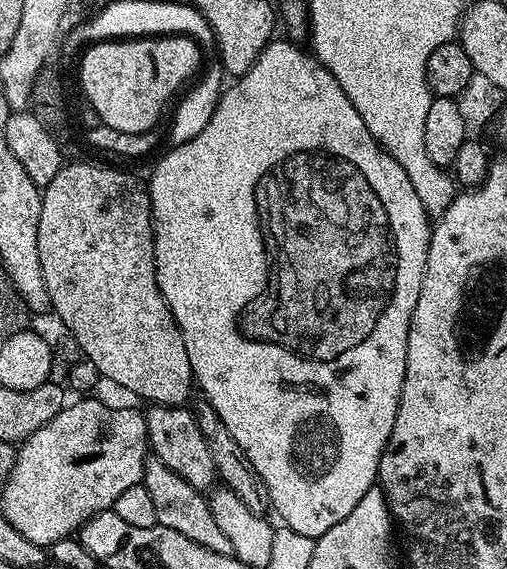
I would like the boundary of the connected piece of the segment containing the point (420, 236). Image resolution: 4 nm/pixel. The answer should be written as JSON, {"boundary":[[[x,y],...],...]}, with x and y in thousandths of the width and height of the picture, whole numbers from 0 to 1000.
{"boundary":[[[536,70],[513,91],[513,98],[497,112],[497,120],[487,130],[475,132],[467,139],[464,151],[448,149],[436,163],[430,186],[418,197],[416,209],[404,220],[402,228],[369,251],[355,251],[335,260],[335,265],[312,285],[312,293],[304,299],[304,308],[292,313],[292,332],[296,337],[296,381],[304,387],[304,462],[308,464],[308,485],[312,487],[312,504],[363,591],[363,612],[371,612],[371,633],[379,640],[383,670],[396,698],[408,699],[426,717],[426,731],[442,738],[442,747],[450,750],[450,759],[458,759],[458,773],[473,780],[481,801],[489,801],[489,815],[505,822],[513,844],[529,851],[529,872],[538,902],[548,902],[556,909],[554,916],[562,923],[574,924],[584,935],[594,935],[600,942],[627,947],[655,921],[671,921],[694,893],[702,893],[702,884],[734,858],[746,845],[746,824],[750,822],[750,801],[765,780],[765,766],[773,766],[773,745],[781,745],[781,724],[789,710],[789,689],[797,682],[797,654],[801,652],[801,620],[805,619],[805,583],[809,582],[809,564],[813,548],[821,541],[821,527],[828,527],[828,506],[836,492],[836,471],[844,457],[844,436],[848,434],[848,406],[852,402],[850,385],[844,381],[836,359],[828,359],[828,344],[821,344],[821,330],[813,330],[813,316],[805,316],[805,302],[781,288],[781,281],[746,255],[744,246],[726,232],[718,211],[710,211],[710,197],[694,190],[694,176],[663,148],[663,141],[651,130],[645,116],[633,114],[617,93],[594,88],[594,79],[578,72],[548,74]]]}

